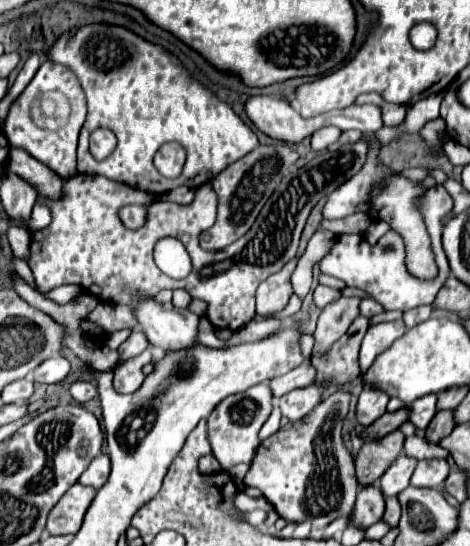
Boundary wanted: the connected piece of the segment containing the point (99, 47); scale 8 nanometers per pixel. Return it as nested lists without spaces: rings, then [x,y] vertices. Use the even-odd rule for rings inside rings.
[[[87,25],[81,29],[71,29],[69,33],[61,35],[59,41],[47,53],[47,59],[55,63],[67,65],[79,79],[85,97],[87,97],[87,121],[79,135],[79,173],[83,175],[105,175],[113,181],[127,183],[135,189],[149,191],[153,195],[167,193],[179,185],[187,185],[189,189],[199,189],[231,163],[239,161],[247,153],[259,146],[259,140],[253,131],[235,115],[235,111],[219,101],[209,89],[199,85],[195,79],[189,77],[187,69],[169,55],[163,47],[151,45],[137,37],[135,33],[115,27],[115,25]],[[95,129],[111,129],[117,135],[117,149],[103,161],[95,161],[89,151],[89,135]],[[167,141],[177,141],[187,151],[187,161],[183,173],[177,179],[165,179],[153,165],[153,155],[159,147]]]

